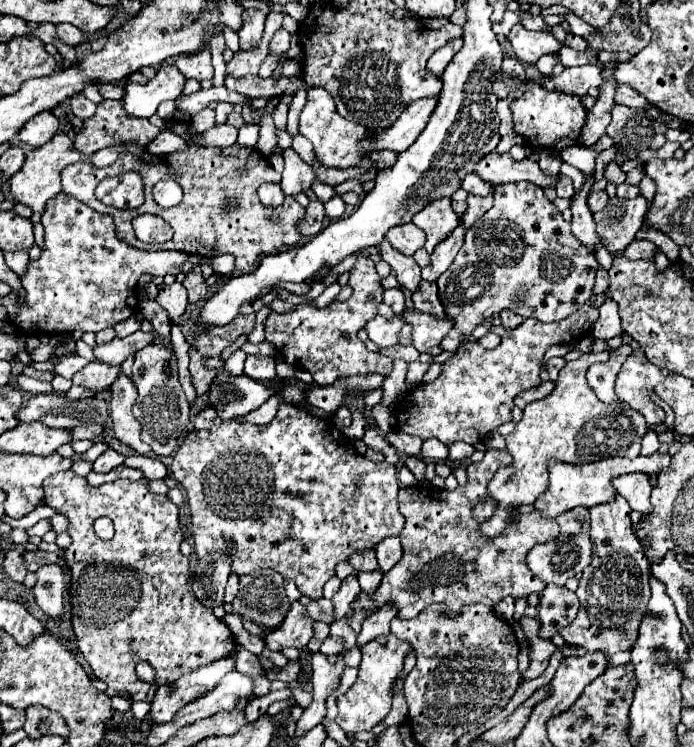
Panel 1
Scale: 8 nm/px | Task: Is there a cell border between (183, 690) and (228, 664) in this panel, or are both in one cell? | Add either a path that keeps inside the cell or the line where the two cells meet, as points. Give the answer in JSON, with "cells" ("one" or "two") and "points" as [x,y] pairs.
{"cells":"one","points":[[183,687]]}

